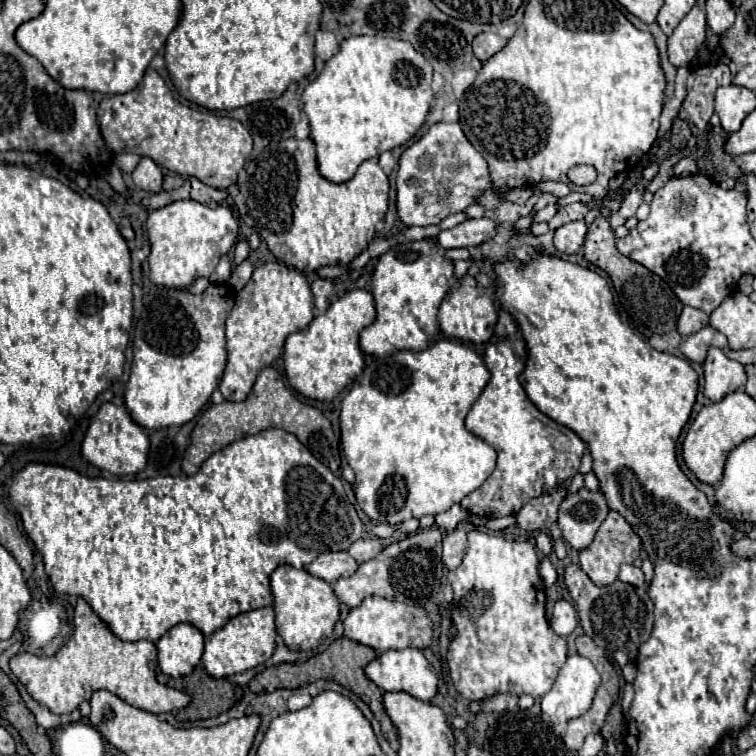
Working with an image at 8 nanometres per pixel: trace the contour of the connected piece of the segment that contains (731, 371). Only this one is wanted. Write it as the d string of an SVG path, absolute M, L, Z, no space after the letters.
M719 348L709 350L703 370L705 370L705 396L711 402L723 400L727 394L741 388L747 380L743 364L727 358Z

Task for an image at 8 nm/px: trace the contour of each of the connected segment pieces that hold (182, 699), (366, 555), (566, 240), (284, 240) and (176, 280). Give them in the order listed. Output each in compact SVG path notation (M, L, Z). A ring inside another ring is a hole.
M77 598L75 602L73 634L54 656L35 656L23 652L23 654L15 654L9 666L11 672L19 678L19 682L33 696L33 700L41 702L55 714L69 714L77 710L83 700L91 698L91 692L101 688L113 692L127 704L147 710L151 714L181 710L191 700L185 692L173 690L157 682L155 678L157 650L153 642L119 640L83 598Z
M361 538L361 540L353 542L347 552L349 552L359 564L363 564L363 562L375 558L381 550L383 550L383 544L381 544L379 540L375 540L375 538Z
M583 220L569 222L555 230L555 248L565 254L575 254L583 246L585 234L587 234L587 226Z
M287 138L269 144L257 156L255 172L239 186L235 206L241 220L261 234L277 260L309 274L323 266L349 264L367 248L375 224L387 214L389 178L377 160L367 160L351 182L333 184L317 170L315 144L309 138Z
M179 200L149 212L147 234L151 252L147 260L151 282L167 288L187 288L201 276L209 278L219 258L235 244L237 232L237 220L227 206L209 208L195 200Z

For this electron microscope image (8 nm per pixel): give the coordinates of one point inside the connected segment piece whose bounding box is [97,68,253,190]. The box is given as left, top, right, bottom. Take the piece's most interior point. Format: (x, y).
(148, 121)

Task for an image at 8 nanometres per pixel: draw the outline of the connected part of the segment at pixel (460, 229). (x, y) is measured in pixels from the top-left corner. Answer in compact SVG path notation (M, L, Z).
M483 216L477 220L465 220L451 230L439 232L433 240L441 248L471 248L495 236L495 220Z

